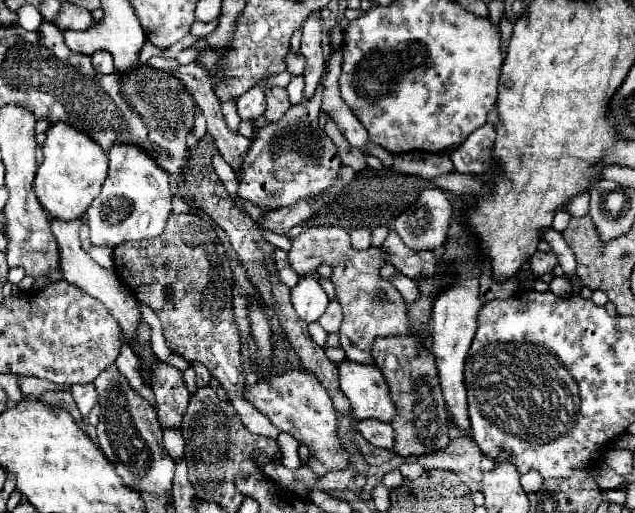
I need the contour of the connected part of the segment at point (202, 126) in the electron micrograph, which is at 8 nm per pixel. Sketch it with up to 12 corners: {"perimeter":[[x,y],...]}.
{"perimeter":[[198,106],[193,133],[197,143],[207,133],[206,120]]}

